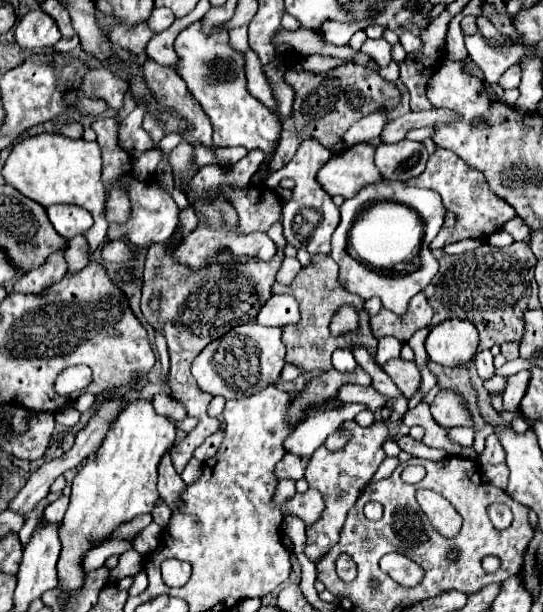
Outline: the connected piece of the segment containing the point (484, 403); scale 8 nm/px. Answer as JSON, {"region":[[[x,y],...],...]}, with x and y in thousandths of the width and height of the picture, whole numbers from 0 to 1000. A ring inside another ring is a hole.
{"region":[[[864,592],[855,598],[858,598],[867,609],[869,629],[882,649],[880,665],[888,680],[895,681],[893,688],[901,693],[930,693],[930,696],[939,696],[937,691],[917,680],[915,673],[906,665],[902,644],[890,632],[890,623],[880,614],[873,593]]]}

